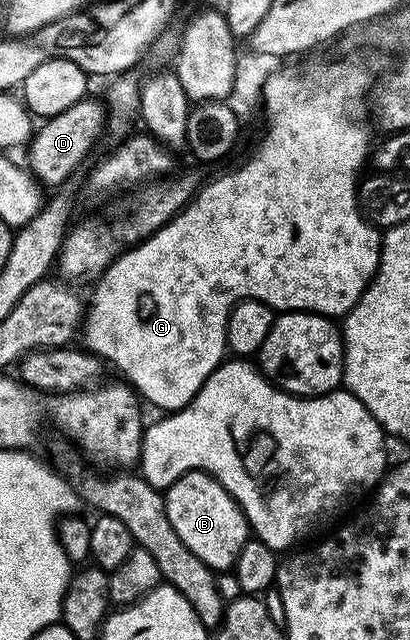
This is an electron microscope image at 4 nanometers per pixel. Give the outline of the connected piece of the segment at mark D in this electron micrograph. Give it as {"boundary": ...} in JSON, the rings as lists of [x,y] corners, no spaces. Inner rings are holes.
{"boundary":[[[87,97],[76,101],[72,109],[64,109],[64,113],[56,113],[45,120],[46,123],[35,130],[29,144],[28,152],[34,158],[32,171],[34,175],[47,188],[58,187],[86,158],[90,150],[98,143],[98,138],[108,127],[108,111],[101,102],[93,97]]]}

